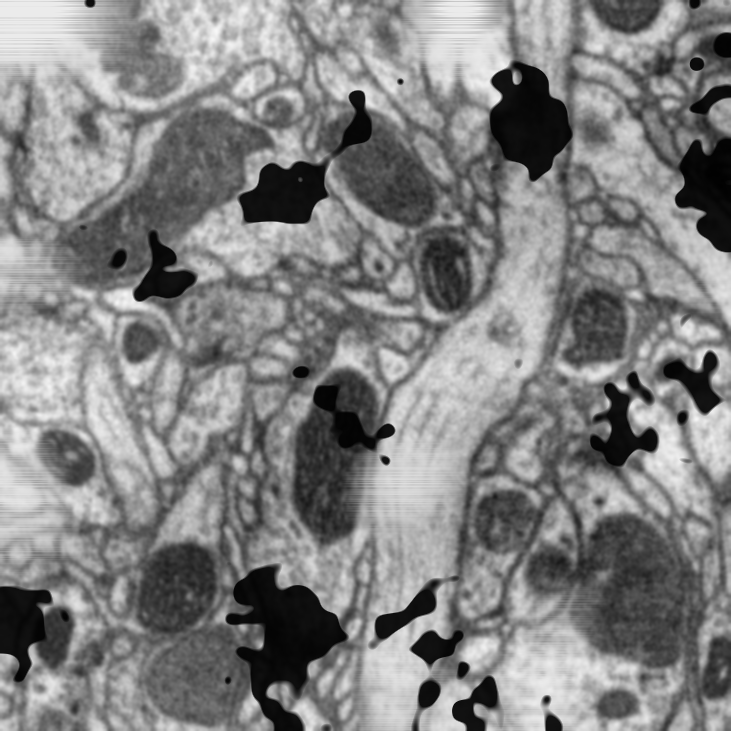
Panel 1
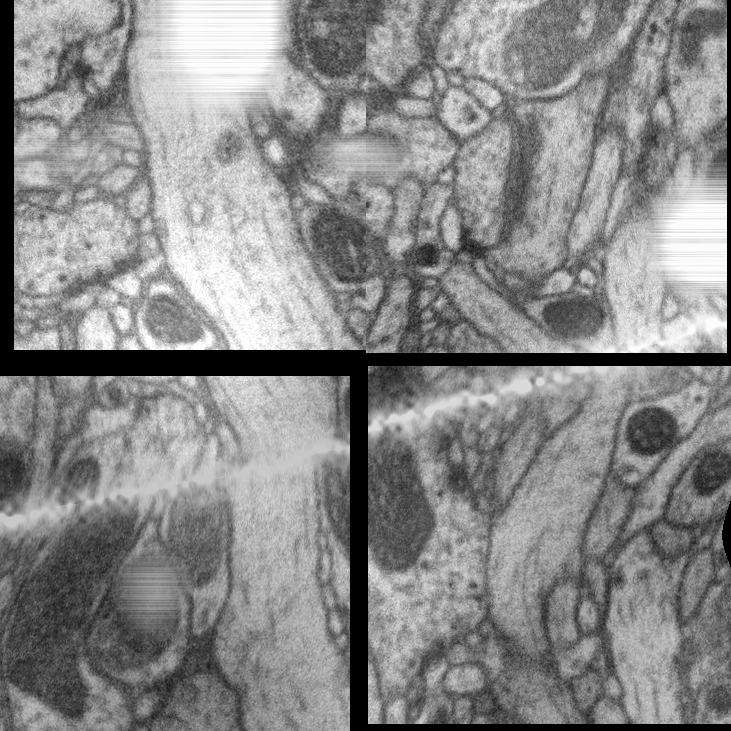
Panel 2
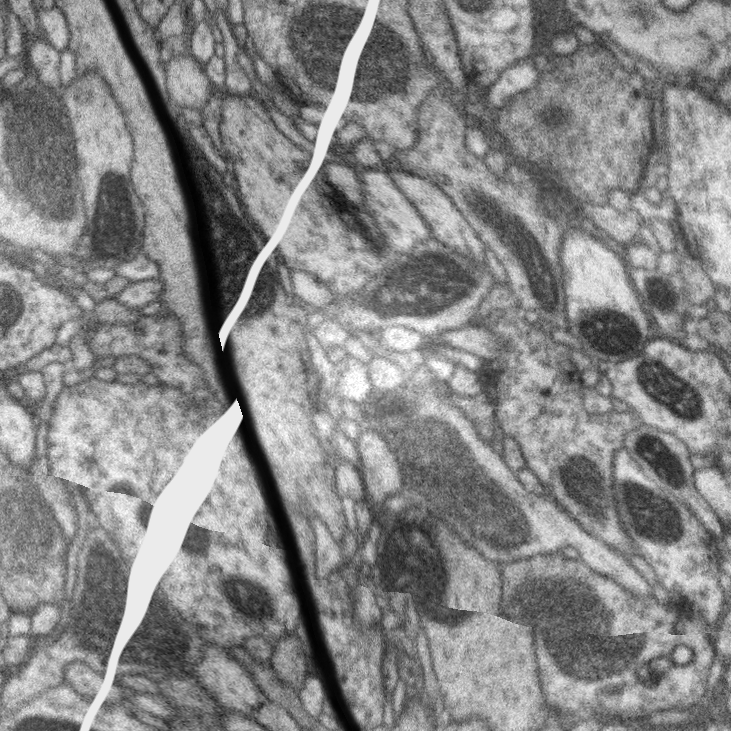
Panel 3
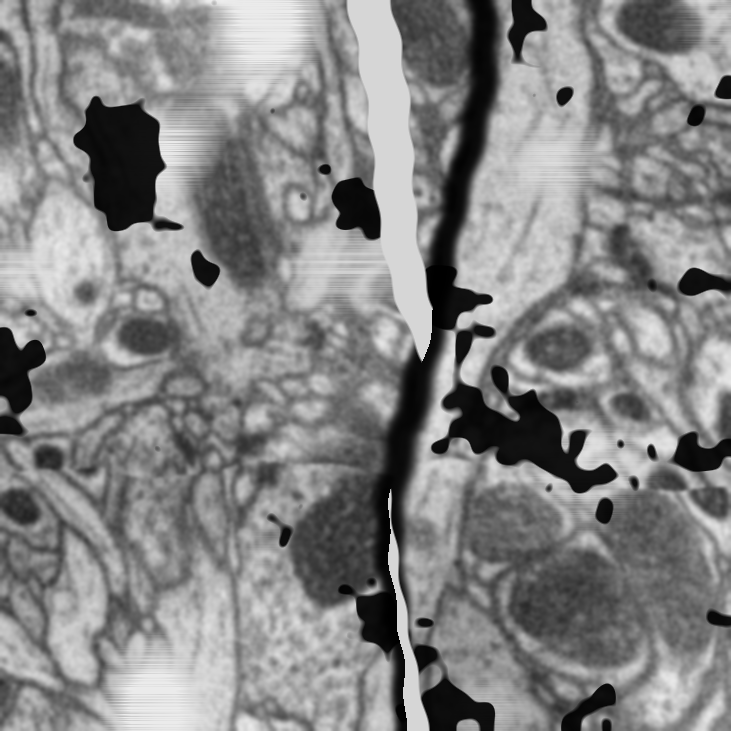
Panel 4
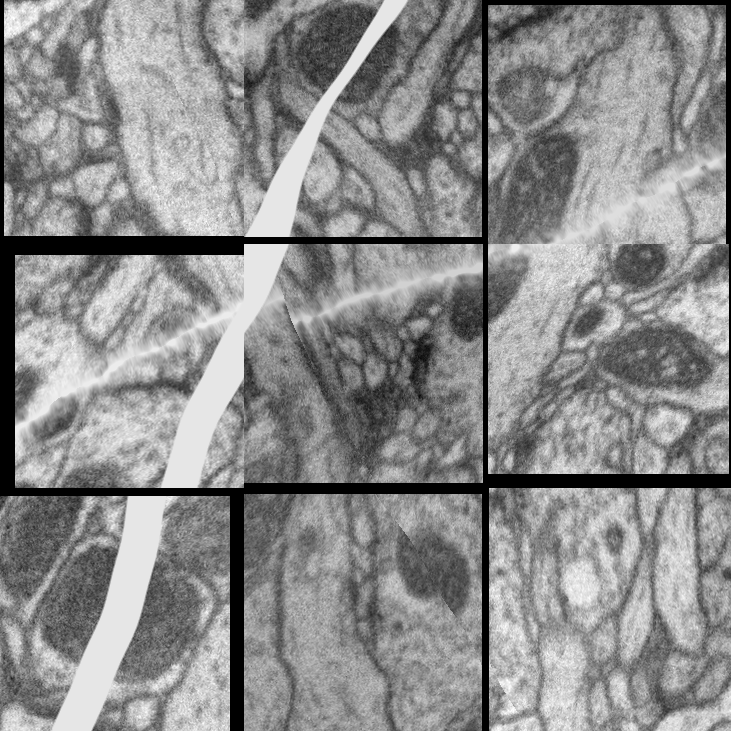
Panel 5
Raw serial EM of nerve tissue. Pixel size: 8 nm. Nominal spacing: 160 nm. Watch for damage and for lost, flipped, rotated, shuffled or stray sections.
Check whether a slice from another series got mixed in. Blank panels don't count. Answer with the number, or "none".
none

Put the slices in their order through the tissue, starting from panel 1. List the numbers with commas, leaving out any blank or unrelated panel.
1, 2, 4, 5, 3

